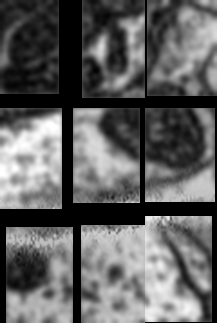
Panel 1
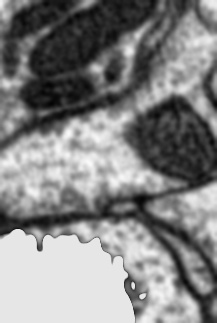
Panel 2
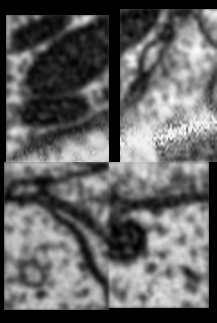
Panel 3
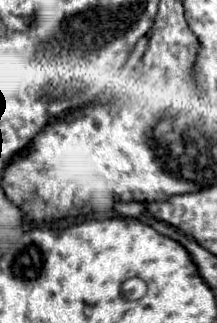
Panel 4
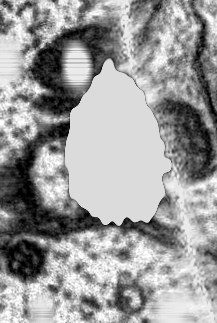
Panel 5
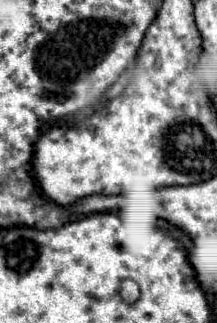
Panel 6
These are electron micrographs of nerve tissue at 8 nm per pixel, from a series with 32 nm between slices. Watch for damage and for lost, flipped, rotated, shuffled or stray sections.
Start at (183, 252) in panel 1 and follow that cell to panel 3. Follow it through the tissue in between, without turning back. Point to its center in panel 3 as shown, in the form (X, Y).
(101, 253)

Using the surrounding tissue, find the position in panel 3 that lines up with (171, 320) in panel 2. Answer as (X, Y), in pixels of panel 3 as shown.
(75, 304)

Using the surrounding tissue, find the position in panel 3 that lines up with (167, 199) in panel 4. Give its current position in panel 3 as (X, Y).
(64, 177)

